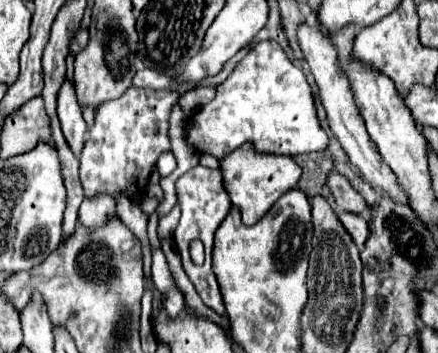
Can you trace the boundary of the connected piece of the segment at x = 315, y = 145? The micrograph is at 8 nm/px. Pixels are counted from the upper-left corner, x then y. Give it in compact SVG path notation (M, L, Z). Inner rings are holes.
M261 41L251 47L215 91L215 99L187 119L185 143L199 153L209 153L221 159L243 143L251 143L257 153L289 157L297 153L325 151L329 139L317 121L311 87L303 71L287 59L277 43Z

